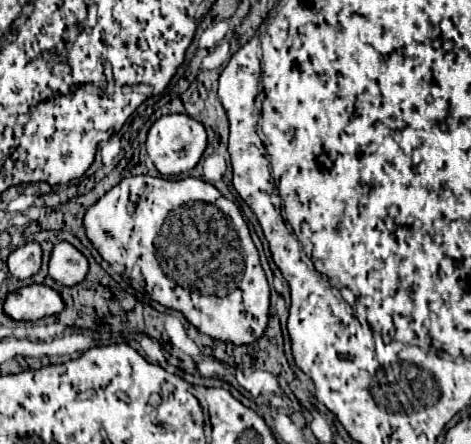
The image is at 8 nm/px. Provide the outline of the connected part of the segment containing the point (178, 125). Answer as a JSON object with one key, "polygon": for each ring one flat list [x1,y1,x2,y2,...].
{"polygon":[[168,114,152,124,148,130,146,150,162,176,178,176,192,170,206,150,206,130,202,122,186,114]]}

